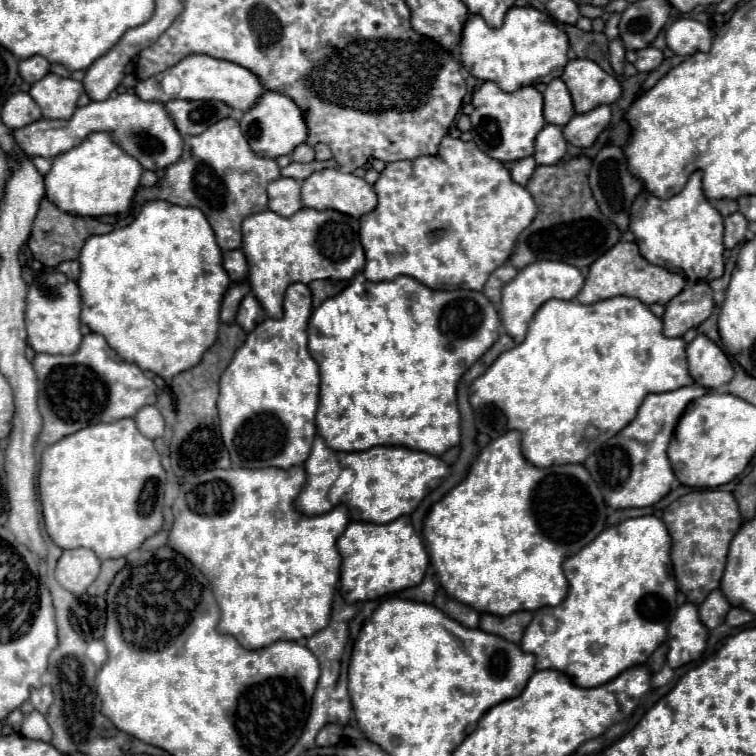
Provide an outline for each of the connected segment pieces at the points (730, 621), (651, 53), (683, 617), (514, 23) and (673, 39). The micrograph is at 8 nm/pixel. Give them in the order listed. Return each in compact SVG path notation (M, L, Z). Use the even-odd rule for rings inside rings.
M733 607L733 609L727 613L727 617L725 617L725 623L727 623L729 627L741 627L741 625L749 623L751 619L753 619L753 615L751 615L749 611Z
M645 47L645 49L637 51L635 67L637 67L637 71L649 73L649 71L653 71L655 67L659 67L661 61L663 61L663 53L661 53L659 49L655 49L655 47Z
M685 603L677 609L667 633L667 665L677 669L701 657L707 641L707 629L699 621L697 607Z
M511 7L505 15L505 23L499 29L485 25L485 21L473 15L461 37L461 59L465 69L483 81L495 81L503 91L515 91L523 85L535 85L555 69L563 69L569 61L569 39L555 21L533 7Z
M677 19L665 33L667 47L677 55L693 55L697 51L709 51L713 35L707 25L695 19Z

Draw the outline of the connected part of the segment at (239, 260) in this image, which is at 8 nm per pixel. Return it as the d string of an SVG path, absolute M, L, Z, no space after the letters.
M239 249L223 253L223 267L229 273L231 281L243 281L247 277L247 261Z

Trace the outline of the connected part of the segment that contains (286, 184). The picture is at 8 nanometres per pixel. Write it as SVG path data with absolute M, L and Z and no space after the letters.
M279 177L269 183L267 193L269 193L269 209L283 215L283 217L297 213L303 207L301 195L299 195L301 181L297 181L297 179Z

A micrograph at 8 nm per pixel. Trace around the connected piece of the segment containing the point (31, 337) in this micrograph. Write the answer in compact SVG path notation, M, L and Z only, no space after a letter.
M43 271L27 289L25 299L25 327L27 343L35 353L69 355L75 353L81 343L81 297L79 287L73 279L59 271Z

